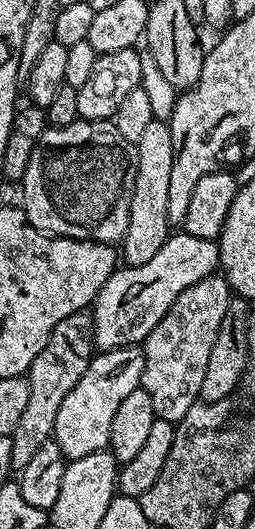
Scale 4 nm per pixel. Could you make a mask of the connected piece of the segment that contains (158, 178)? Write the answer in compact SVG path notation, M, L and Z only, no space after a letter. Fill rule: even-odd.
M161 117L153 118L135 146L137 172L135 189L131 193L131 217L127 217L127 233L119 244L120 258L127 267L147 265L147 261L151 261L151 257L163 249L171 234L171 224L167 217L167 192L171 182L173 142L168 122Z

